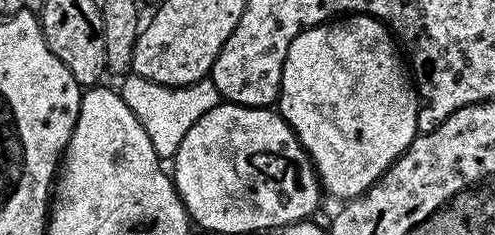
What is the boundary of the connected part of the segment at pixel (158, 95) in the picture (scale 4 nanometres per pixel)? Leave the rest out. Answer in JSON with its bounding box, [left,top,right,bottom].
[121,73,221,161]

